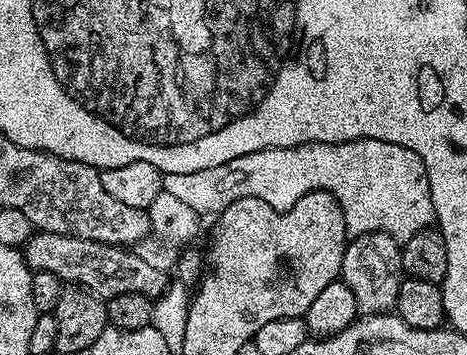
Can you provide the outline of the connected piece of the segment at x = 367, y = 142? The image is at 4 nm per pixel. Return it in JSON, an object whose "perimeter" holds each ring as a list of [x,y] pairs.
{"perimeter":[[[359,138],[353,142],[307,142],[304,146],[255,150],[246,156],[238,156],[238,160],[218,164],[218,168],[202,168],[202,172],[174,172],[163,175],[163,180],[164,192],[175,195],[176,199],[187,203],[201,216],[218,216],[230,208],[234,200],[247,198],[266,200],[266,204],[275,210],[289,210],[312,190],[325,190],[339,200],[346,228],[352,236],[382,232],[391,238],[403,240],[429,229],[436,217],[422,160],[410,152],[410,148],[402,148],[402,144],[390,144],[386,140]]]}

